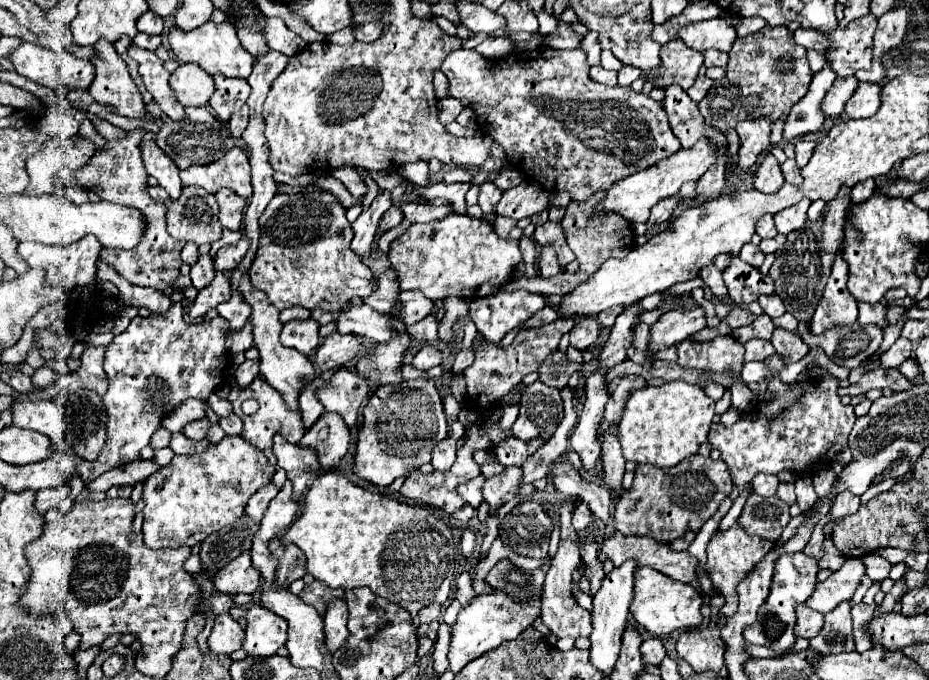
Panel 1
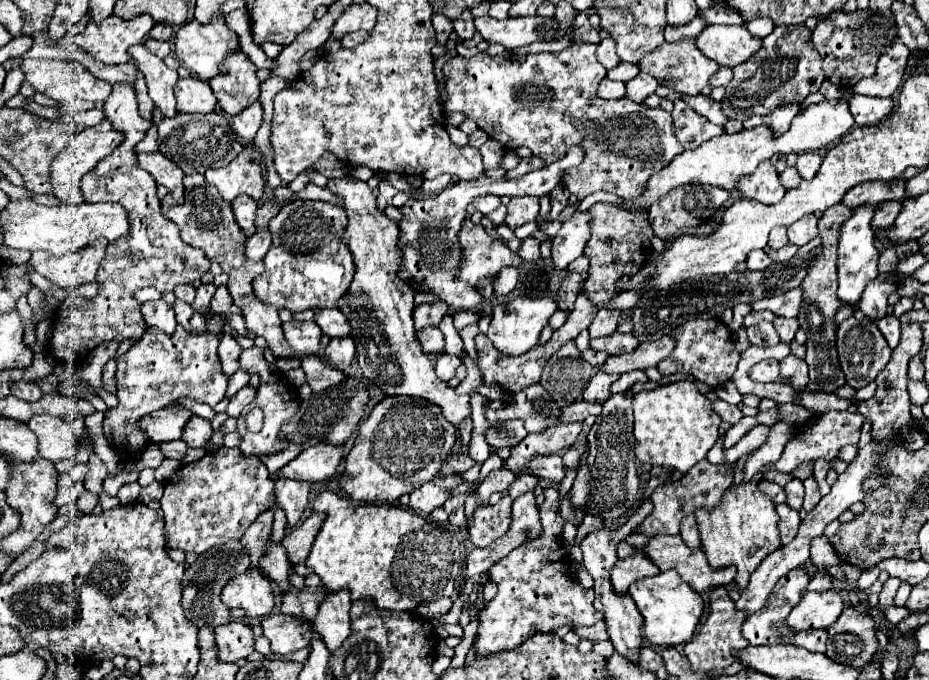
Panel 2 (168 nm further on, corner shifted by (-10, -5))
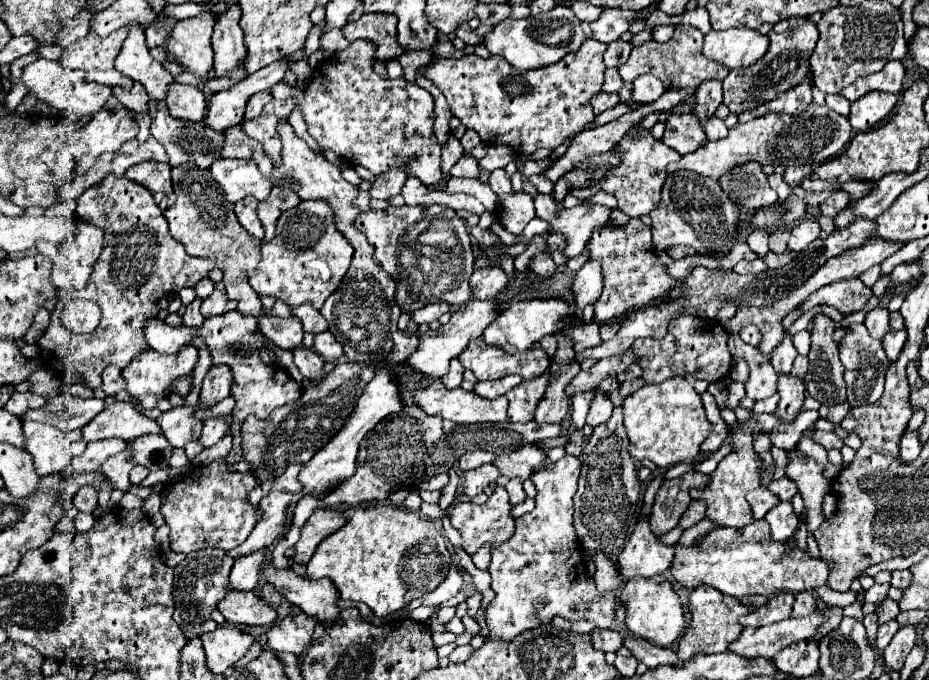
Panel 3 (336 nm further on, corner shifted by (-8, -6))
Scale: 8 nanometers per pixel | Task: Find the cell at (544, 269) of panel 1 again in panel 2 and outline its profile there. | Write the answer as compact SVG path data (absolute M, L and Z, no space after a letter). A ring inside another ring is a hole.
M574 212L570 220L566 220L552 240L552 266L558 270L566 270L572 260L576 260L588 238L590 238L590 228L588 228L588 214L586 212Z

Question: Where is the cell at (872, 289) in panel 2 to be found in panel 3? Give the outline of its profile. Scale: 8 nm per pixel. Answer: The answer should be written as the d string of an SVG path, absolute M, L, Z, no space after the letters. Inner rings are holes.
M872 309L866 313L866 321L864 321L866 329L870 331L870 335L874 339L882 339L886 335L888 327L888 311L886 309Z

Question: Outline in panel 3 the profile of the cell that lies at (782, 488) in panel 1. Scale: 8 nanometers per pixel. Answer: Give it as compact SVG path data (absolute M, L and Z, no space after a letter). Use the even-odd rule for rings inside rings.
M788 477L772 479L770 485L768 485L768 489L770 489L774 495L778 495L780 501L790 501L790 499L794 497L794 493L798 491L798 489L796 489L796 483L794 483L792 479L788 479Z

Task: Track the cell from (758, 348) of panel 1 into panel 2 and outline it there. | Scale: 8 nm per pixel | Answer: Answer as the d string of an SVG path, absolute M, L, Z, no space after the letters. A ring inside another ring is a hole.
M762 360L750 370L750 378L756 382L776 382L780 376L780 362L778 360Z

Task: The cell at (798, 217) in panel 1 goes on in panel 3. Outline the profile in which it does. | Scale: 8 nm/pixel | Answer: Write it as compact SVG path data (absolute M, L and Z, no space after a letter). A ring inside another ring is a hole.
M804 219L802 223L792 227L788 249L794 253L800 253L804 247L808 247L808 243L818 239L818 233L820 233L818 221L816 219Z

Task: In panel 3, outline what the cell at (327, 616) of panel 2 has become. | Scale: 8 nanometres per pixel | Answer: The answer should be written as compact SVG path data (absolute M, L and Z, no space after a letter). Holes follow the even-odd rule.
M266 563L262 569L268 583L272 583L288 603L300 607L306 615L314 615L320 621L326 621L328 627L340 613L336 599L338 591L330 579L310 579L298 577L292 569L276 569L272 563Z

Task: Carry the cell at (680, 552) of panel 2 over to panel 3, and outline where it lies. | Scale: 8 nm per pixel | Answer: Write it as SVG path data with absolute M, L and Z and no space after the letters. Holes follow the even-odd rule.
M764 519L754 521L742 531L730 531L730 527L720 527L708 533L702 543L684 547L676 545L676 557L672 563L674 579L684 587L700 587L710 585L732 597L746 595L776 595L782 591L802 593L812 591L826 585L828 565L822 559L810 557L810 553L802 549L794 549L786 553L786 543L778 543L770 535L770 527Z

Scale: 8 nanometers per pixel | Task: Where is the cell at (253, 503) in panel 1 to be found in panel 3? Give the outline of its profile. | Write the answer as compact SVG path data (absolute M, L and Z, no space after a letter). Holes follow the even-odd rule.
M264 549L256 551L254 555L246 555L242 559L236 559L232 573L230 573L228 589L230 591L252 591L258 583L258 573L260 573L264 559L266 559Z

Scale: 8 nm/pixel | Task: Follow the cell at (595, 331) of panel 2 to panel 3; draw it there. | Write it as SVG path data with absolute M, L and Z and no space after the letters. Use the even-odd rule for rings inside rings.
M630 219L624 227L602 227L600 231L594 231L588 249L590 259L600 261L604 271L604 289L598 297L598 303L594 303L594 319L600 323L620 317L628 309L658 303L666 299L666 295L670 295L678 283L682 283L670 277L668 269L656 259L652 233L640 219Z

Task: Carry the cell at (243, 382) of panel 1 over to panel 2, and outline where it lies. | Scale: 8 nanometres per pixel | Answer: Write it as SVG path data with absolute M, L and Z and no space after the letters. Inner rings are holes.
M246 384L242 390L238 390L232 398L230 398L230 404L226 408L226 414L228 416L240 416L240 412L244 410L244 406L248 406L252 400L256 398L256 388Z

